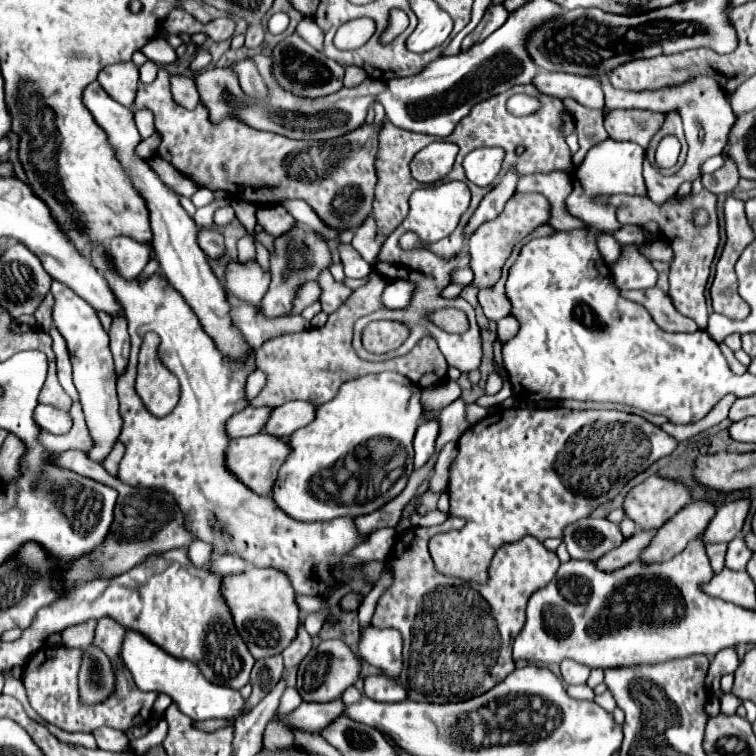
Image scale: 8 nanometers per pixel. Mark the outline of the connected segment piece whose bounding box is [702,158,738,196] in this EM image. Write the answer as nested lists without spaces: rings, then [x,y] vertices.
[[[726,158],[724,168],[716,170],[712,176],[702,176],[702,186],[718,196],[732,192],[736,184],[738,184],[738,168],[730,158]]]

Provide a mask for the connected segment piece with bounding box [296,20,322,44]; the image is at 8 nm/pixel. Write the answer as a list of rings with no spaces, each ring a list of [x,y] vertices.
[[[302,20],[300,24],[298,24],[298,30],[296,30],[298,34],[308,34],[308,36],[312,36],[312,40],[314,40],[314,44],[322,44],[322,30],[312,22],[312,20]]]

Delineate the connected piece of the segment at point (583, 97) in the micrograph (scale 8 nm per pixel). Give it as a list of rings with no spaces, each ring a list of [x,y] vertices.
[[[536,72],[536,80],[532,84],[548,96],[554,98],[576,98],[582,106],[588,108],[604,108],[604,94],[600,88],[600,82],[596,78],[588,76],[576,76],[576,74],[554,74],[554,72]]]

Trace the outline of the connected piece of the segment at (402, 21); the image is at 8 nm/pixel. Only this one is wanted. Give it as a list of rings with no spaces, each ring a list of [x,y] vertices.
[[[392,10],[392,16],[390,16],[390,28],[383,32],[381,36],[382,44],[388,44],[394,40],[404,28],[408,26],[408,16],[402,12],[402,10]]]

